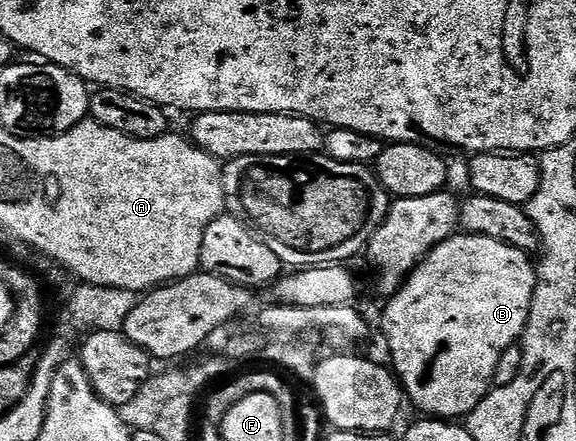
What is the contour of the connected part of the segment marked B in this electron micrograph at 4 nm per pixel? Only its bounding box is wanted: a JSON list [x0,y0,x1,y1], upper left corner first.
[383,231,537,419]

